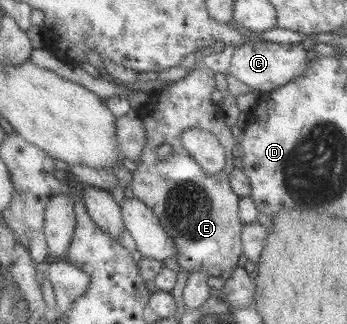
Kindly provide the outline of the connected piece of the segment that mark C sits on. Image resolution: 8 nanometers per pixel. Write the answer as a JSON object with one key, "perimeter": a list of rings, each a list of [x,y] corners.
{"perimeter":[[[264,40],[239,43],[235,45],[228,72],[240,83],[244,82],[244,85],[250,86],[251,91],[258,89],[260,93],[268,93],[304,75],[310,61],[308,52],[301,43],[281,44]]]}

